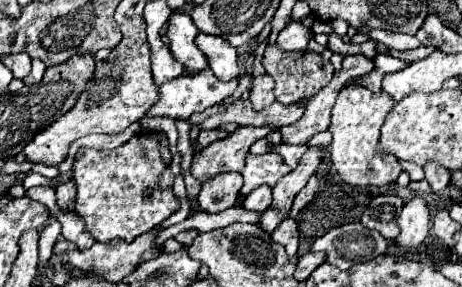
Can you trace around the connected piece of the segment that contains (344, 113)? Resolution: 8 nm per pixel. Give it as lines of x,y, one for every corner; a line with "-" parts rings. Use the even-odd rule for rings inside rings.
353,85
353,87
343,87
339,91
339,97
333,107
331,115
331,163
341,175
341,179
349,185
357,187
381,187
395,183
395,179
401,173
401,165
393,155
379,155
377,143
379,143
379,129
387,117
387,113
393,107
393,99
387,93
373,93
367,87

